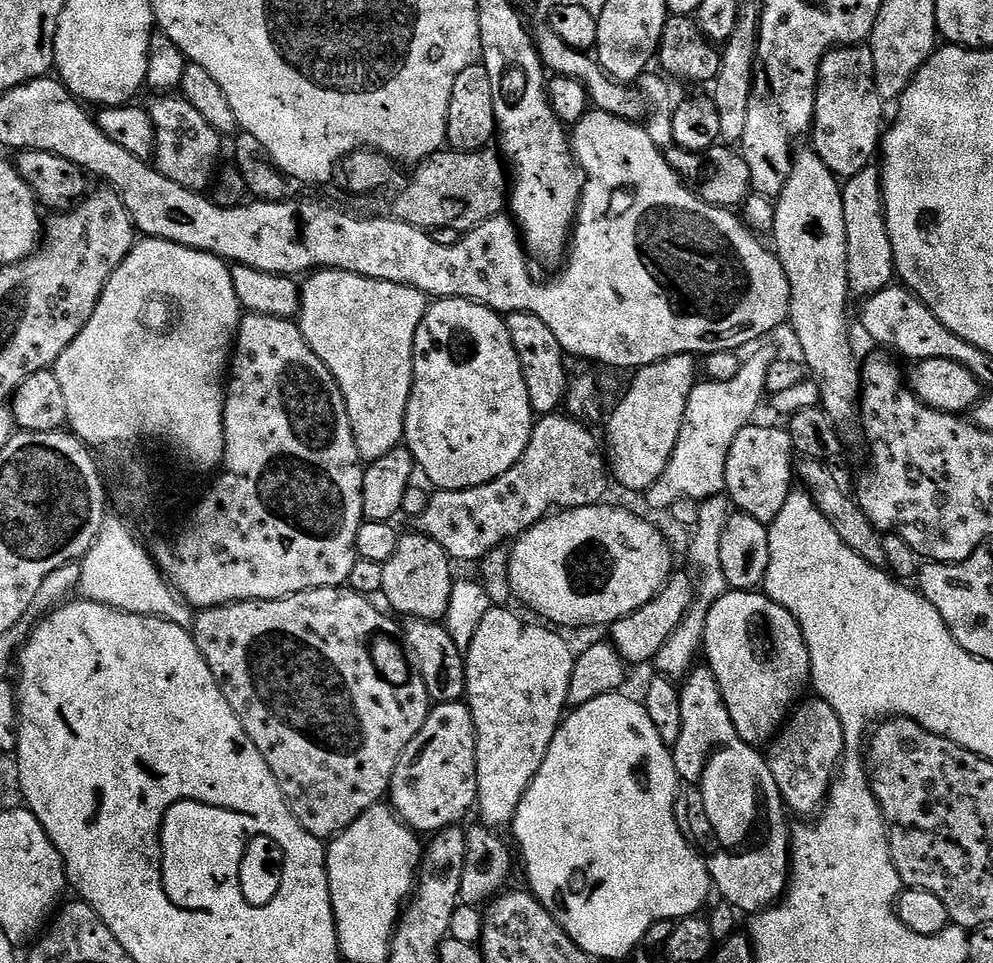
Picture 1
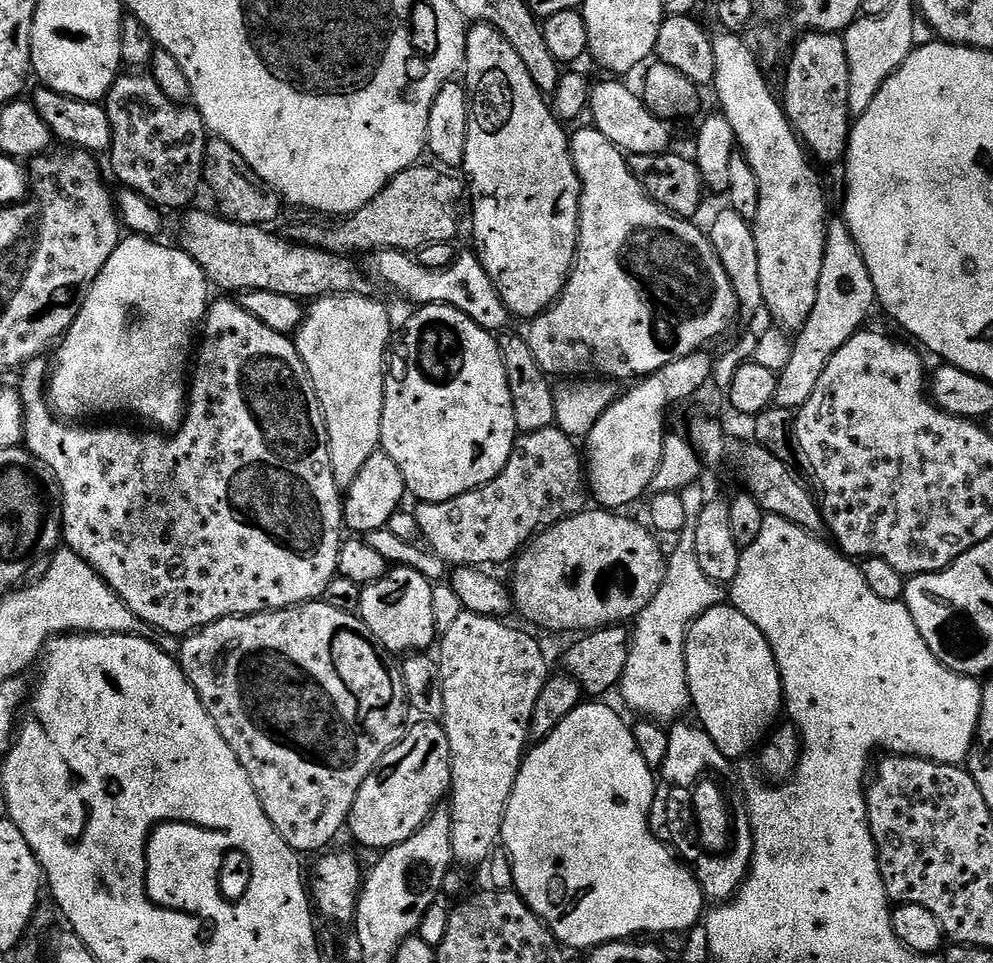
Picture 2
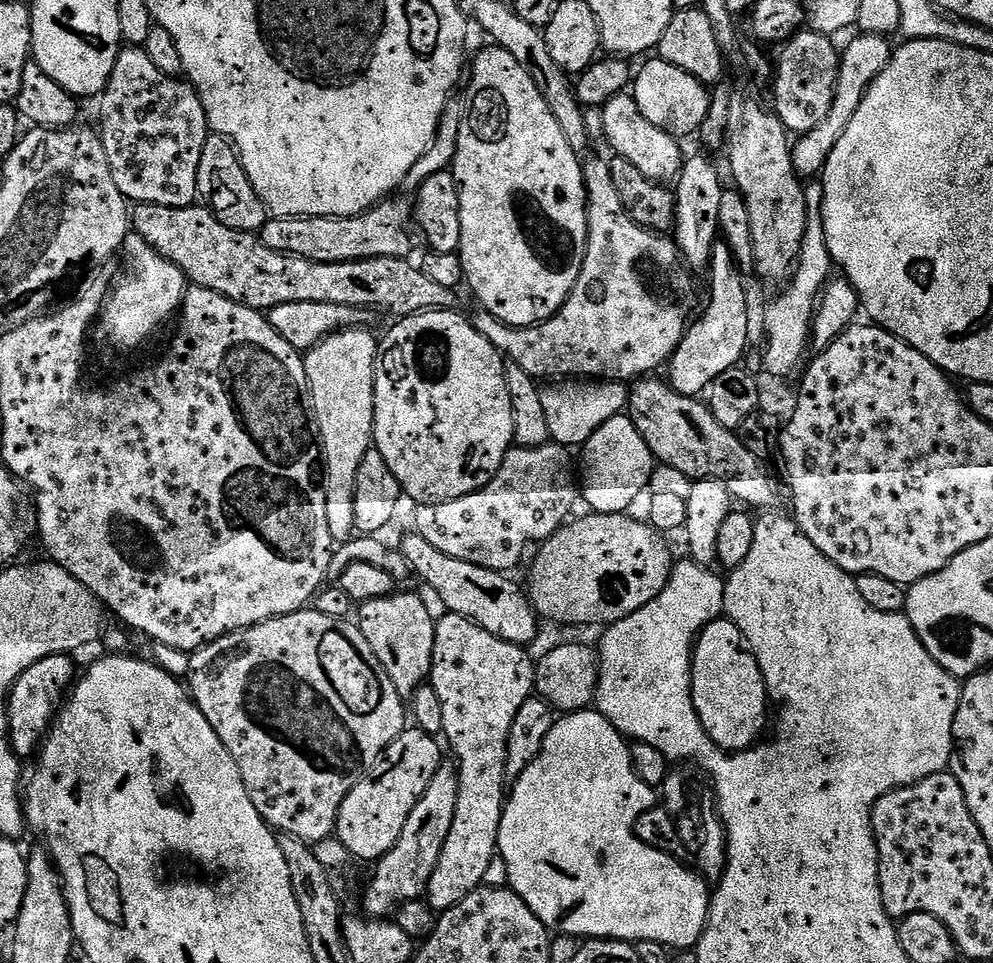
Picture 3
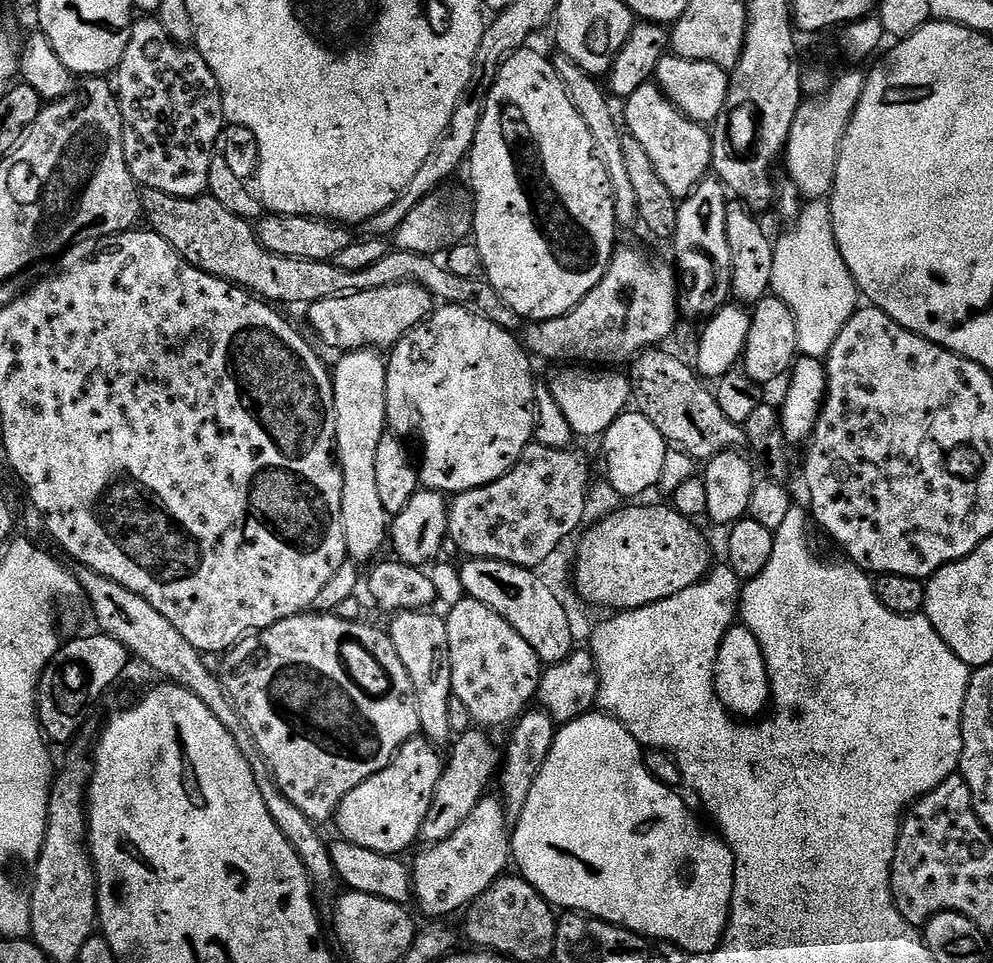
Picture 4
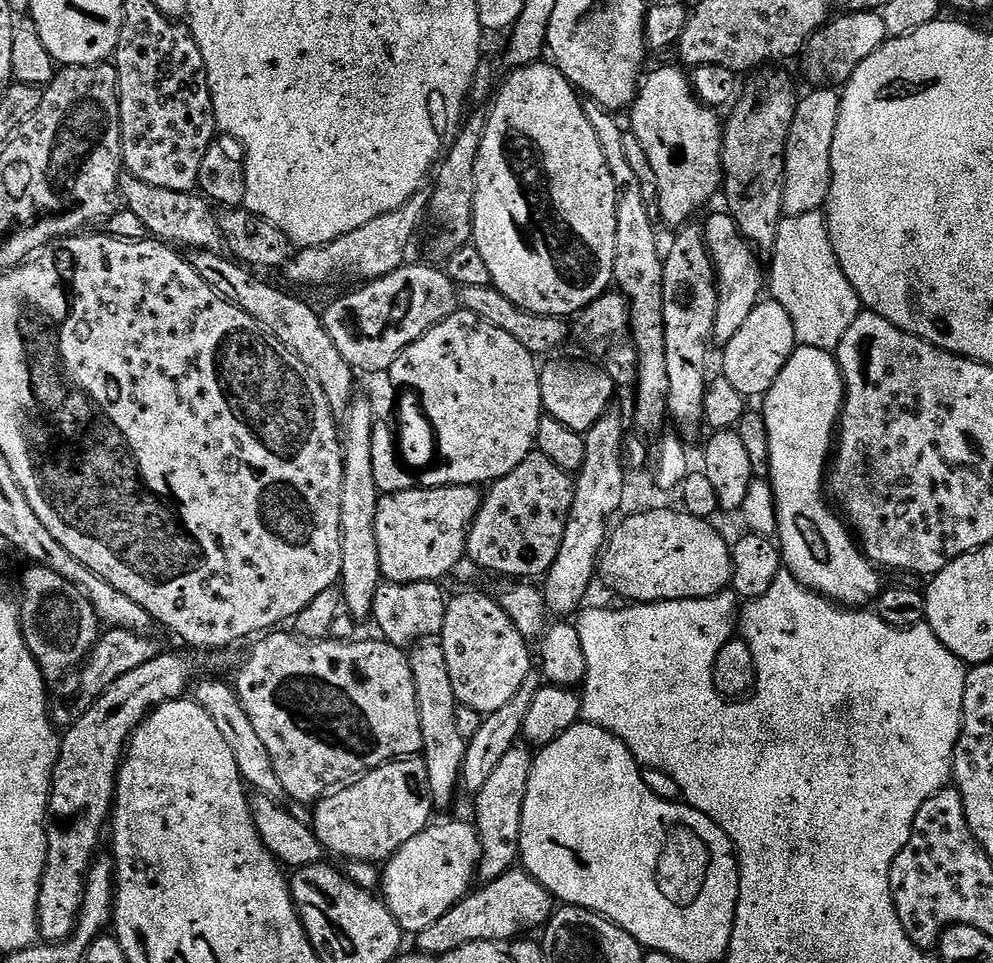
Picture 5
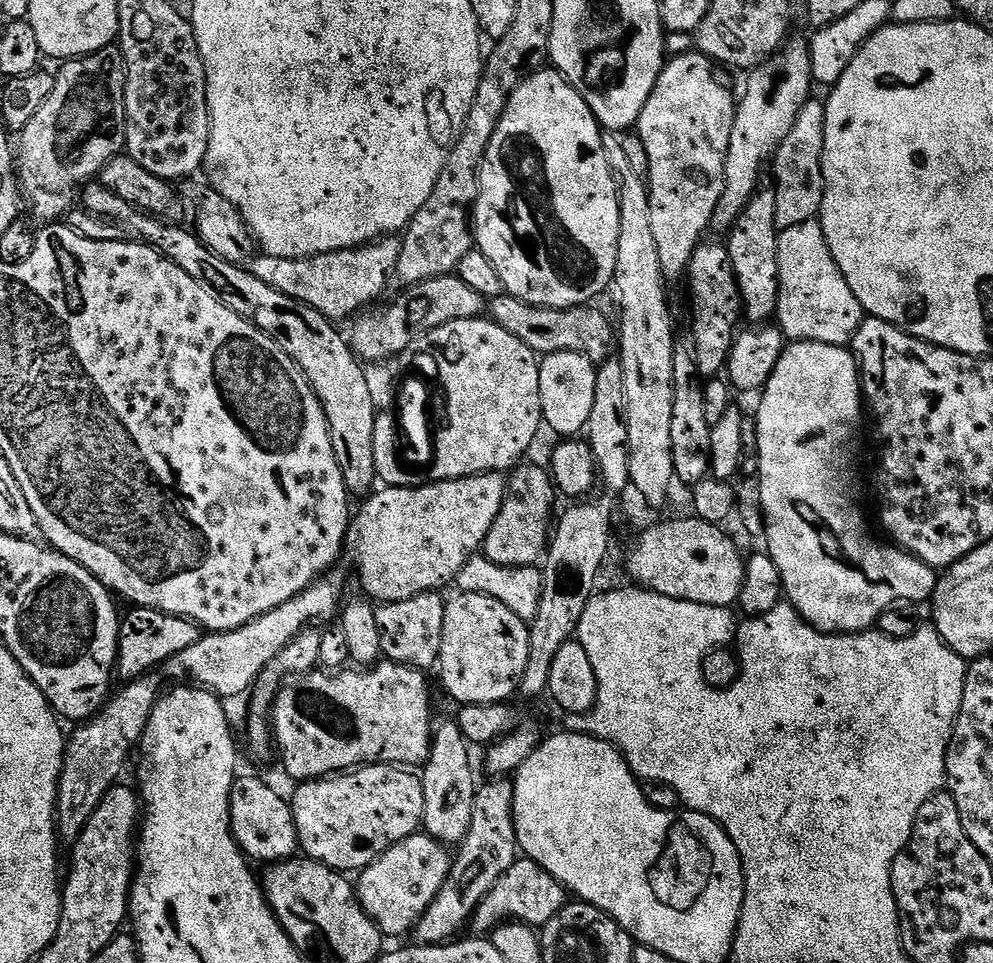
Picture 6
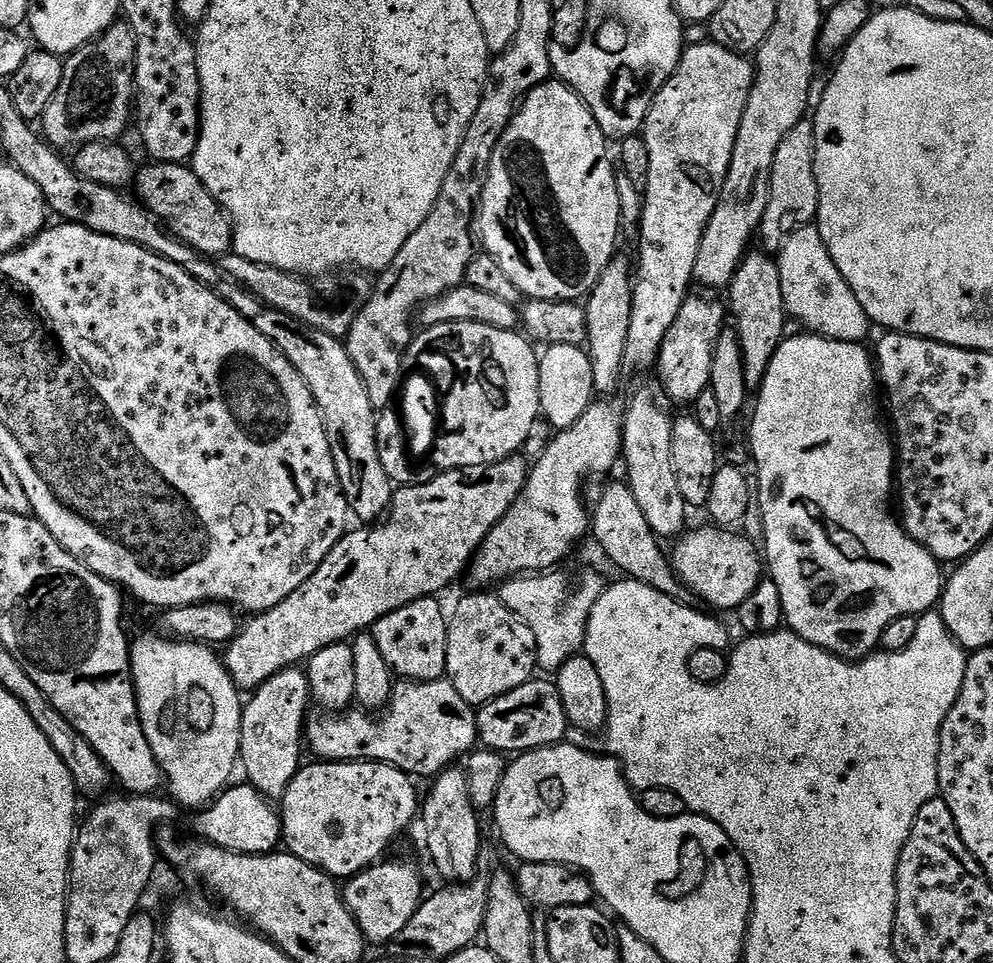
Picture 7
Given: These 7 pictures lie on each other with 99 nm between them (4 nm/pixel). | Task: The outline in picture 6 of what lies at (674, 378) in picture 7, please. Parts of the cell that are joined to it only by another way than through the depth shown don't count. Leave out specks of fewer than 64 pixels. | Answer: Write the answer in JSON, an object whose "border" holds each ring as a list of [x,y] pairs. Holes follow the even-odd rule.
{"border":[[[711,238],[696,245],[688,264],[687,279],[692,279],[692,342],[697,370],[701,377],[716,378],[727,369],[732,346],[742,321],[742,305],[736,274],[727,247]]]}

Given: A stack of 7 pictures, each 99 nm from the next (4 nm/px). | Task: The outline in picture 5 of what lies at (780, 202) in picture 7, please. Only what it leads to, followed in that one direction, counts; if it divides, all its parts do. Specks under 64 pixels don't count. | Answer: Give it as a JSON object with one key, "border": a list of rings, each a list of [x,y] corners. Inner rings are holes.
{"border":[[[813,87],[796,101],[794,122],[786,142],[786,178],[784,179],[784,215],[819,212],[828,203],[832,167],[830,150],[834,146],[834,130],[838,130],[841,93],[835,87]]]}

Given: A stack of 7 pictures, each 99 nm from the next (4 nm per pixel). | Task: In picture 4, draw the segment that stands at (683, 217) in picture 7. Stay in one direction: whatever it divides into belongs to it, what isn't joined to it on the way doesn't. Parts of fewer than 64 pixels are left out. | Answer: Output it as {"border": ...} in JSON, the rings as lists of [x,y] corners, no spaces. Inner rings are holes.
{"border":[[[655,83],[638,86],[634,94],[626,98],[628,104],[622,112],[622,120],[628,123],[627,131],[642,144],[658,178],[666,184],[676,198],[688,197],[700,181],[709,175],[712,166],[712,138],[709,129],[688,120],[664,97]]]}

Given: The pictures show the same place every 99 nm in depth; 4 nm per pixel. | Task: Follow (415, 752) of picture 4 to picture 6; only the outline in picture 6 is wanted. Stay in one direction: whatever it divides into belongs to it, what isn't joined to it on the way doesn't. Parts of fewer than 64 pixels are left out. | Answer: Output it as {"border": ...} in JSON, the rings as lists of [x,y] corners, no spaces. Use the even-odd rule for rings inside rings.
{"border":[[[365,764],[334,776],[303,781],[297,787],[300,789],[290,796],[303,855],[309,860],[317,860],[327,868],[333,868],[335,872],[356,874],[369,868],[383,852],[390,850],[390,846],[402,842],[408,836],[417,835],[424,823],[424,799],[420,776],[412,772],[415,771],[394,764]]]}

